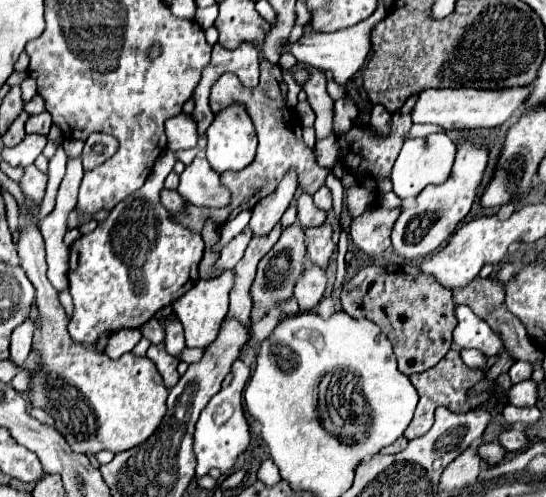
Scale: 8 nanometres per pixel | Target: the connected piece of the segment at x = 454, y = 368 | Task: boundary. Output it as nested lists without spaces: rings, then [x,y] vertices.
[[[450,350],[434,368],[426,370],[426,372],[420,372],[420,374],[412,374],[410,376],[410,382],[412,386],[417,390],[419,395],[418,405],[416,407],[416,414],[410,422],[410,426],[406,428],[404,436],[408,440],[414,440],[418,436],[422,436],[426,430],[430,430],[432,422],[434,422],[434,410],[438,406],[448,406],[452,412],[468,412],[468,410],[474,410],[478,408],[480,404],[484,404],[488,398],[490,398],[490,392],[480,392],[478,396],[472,398],[472,402],[468,400],[468,392],[484,378],[484,370],[472,370],[468,368],[462,358],[460,358],[460,352],[458,350]]]

